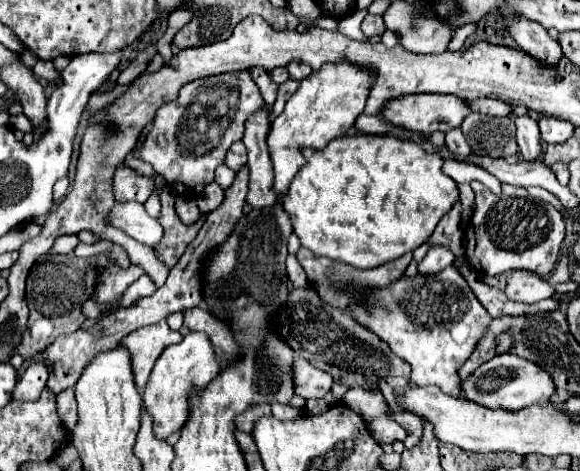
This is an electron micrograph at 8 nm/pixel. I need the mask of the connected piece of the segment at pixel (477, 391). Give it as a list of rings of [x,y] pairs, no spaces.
[[[499,354],[487,360],[469,376],[469,380],[461,382],[461,386],[469,400],[483,404],[487,408],[505,408],[505,410],[521,410],[531,404],[549,404],[555,392],[553,378],[543,368],[515,354]]]

